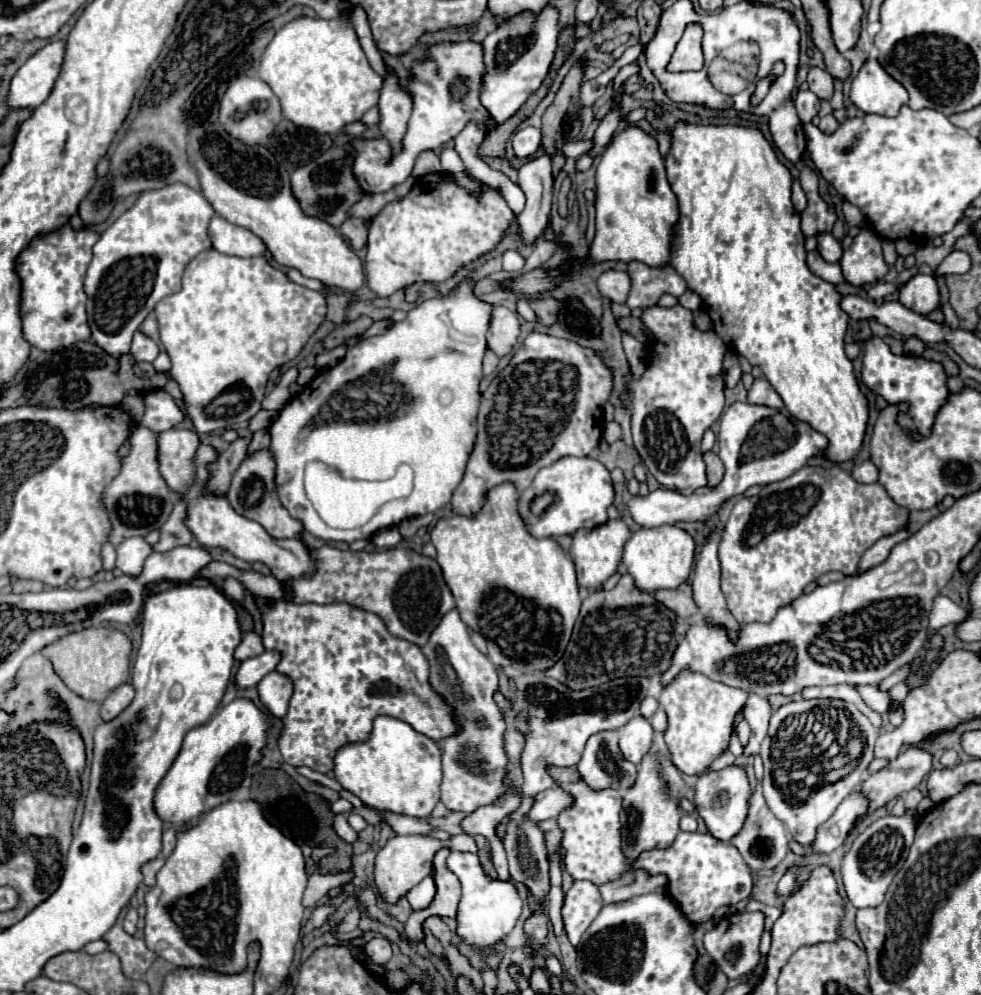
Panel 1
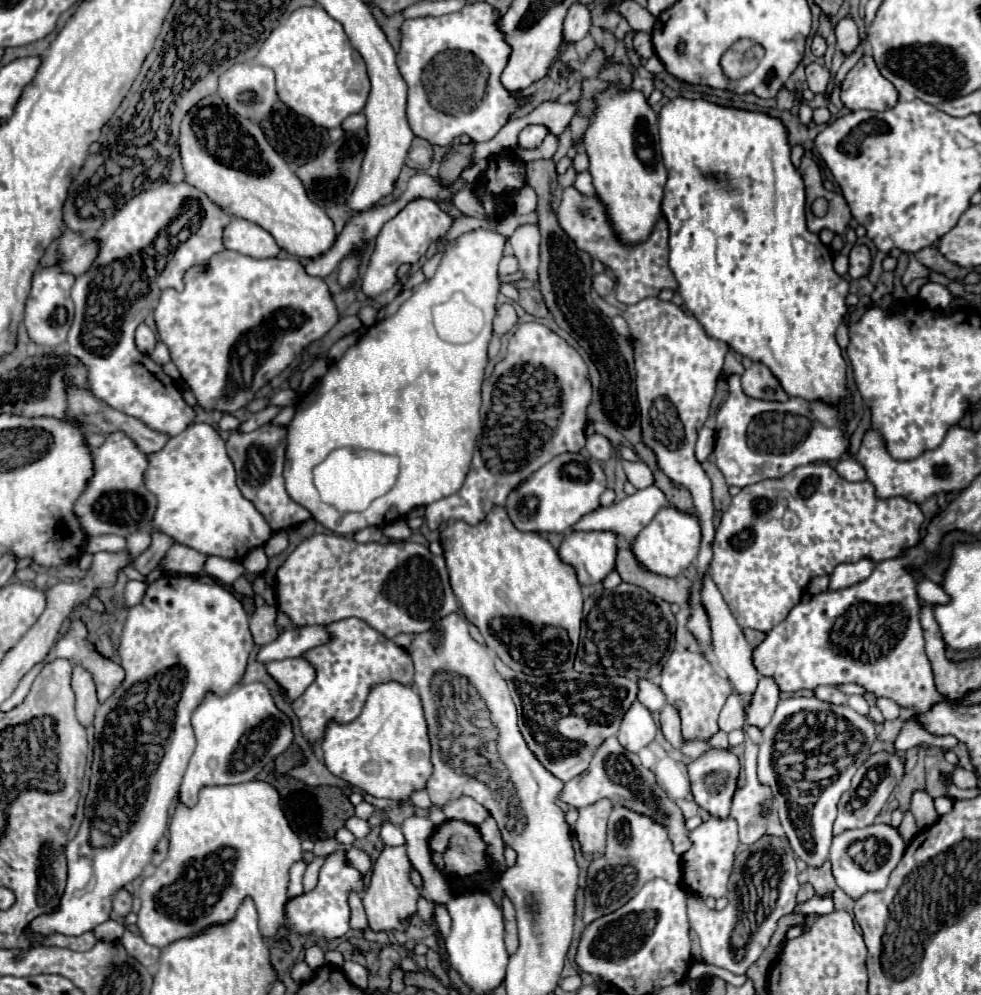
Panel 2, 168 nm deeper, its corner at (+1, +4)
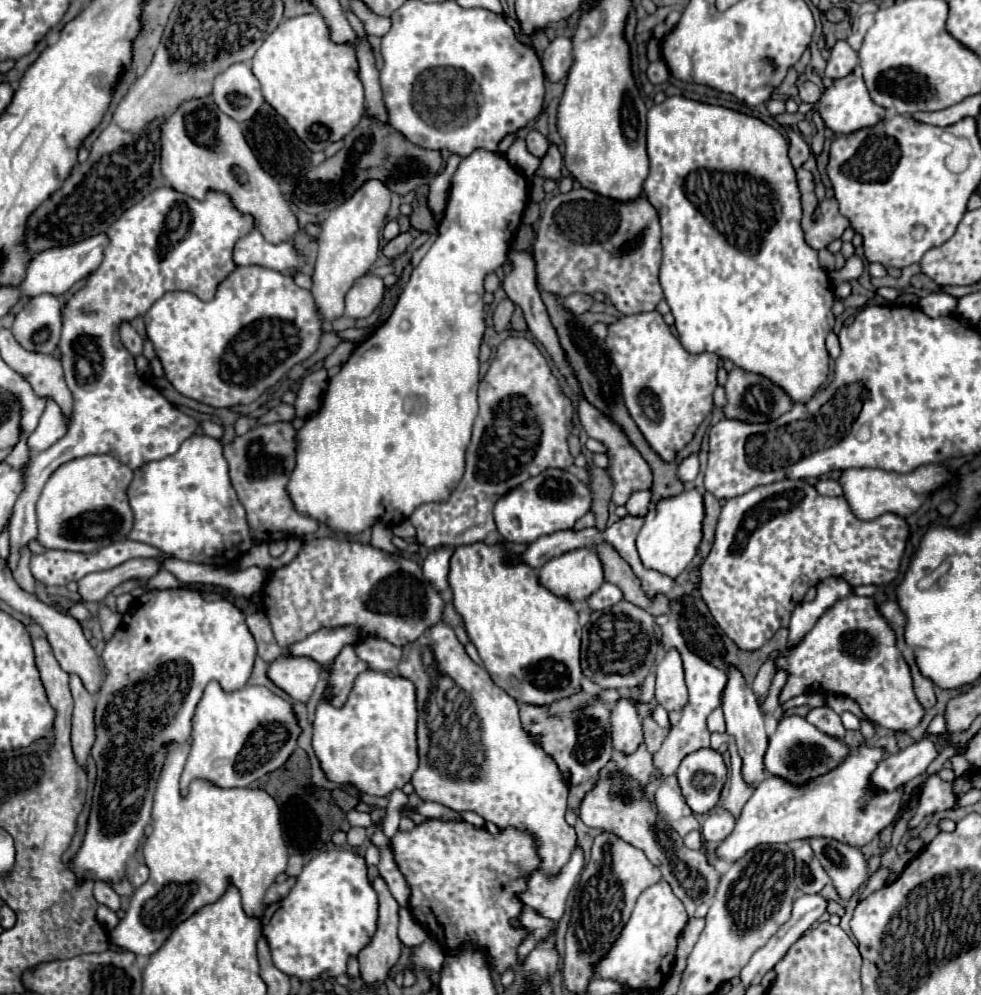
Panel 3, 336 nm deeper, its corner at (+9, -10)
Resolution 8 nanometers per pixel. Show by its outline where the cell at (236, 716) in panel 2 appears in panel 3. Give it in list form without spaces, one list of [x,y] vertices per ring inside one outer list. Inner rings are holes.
[[[209,682],[197,704],[191,734],[191,752],[181,776],[181,792],[193,778],[209,780],[221,788],[249,786],[257,778],[281,768],[297,748],[301,726],[293,704],[265,686],[243,686],[225,692],[219,682]]]

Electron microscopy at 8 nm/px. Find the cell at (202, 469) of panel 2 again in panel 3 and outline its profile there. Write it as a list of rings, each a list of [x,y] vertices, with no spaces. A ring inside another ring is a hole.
[[[195,434],[187,438],[175,454],[157,462],[147,462],[145,466],[137,468],[135,478],[127,488],[127,498],[135,514],[135,524],[127,534],[127,538],[151,544],[161,552],[173,554],[179,560],[227,568],[229,564],[237,564],[239,558],[253,544],[249,526],[245,522],[245,510],[237,500],[237,494],[229,480],[229,468],[223,456],[223,444],[217,438]]]

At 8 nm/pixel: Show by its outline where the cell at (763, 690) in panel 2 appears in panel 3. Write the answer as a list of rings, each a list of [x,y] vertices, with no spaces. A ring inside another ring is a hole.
[[[771,652],[769,654],[769,658],[763,662],[763,666],[761,666],[761,670],[759,670],[759,674],[757,674],[755,682],[753,682],[753,692],[757,694],[759,700],[765,698],[765,690],[769,690],[769,682],[771,682],[771,678],[775,674],[777,656],[779,656],[779,652]]]

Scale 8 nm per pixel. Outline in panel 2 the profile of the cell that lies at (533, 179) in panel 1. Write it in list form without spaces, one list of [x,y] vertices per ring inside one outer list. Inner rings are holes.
[[[523,224],[509,238],[509,242],[513,246],[513,252],[519,260],[519,270],[523,270],[525,276],[531,278],[531,280],[537,280],[539,240],[541,240],[539,224]]]

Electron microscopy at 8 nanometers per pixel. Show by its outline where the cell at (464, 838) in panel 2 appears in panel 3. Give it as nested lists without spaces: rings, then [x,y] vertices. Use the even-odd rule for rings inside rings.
[[[431,818],[417,824],[409,832],[397,832],[391,838],[391,850],[401,874],[409,884],[409,908],[415,922],[425,926],[427,934],[437,940],[445,954],[459,954],[463,944],[471,944],[491,958],[499,974],[503,974],[507,968],[517,968],[517,948],[527,932],[511,926],[511,920],[521,916],[523,902],[519,894],[527,890],[527,876],[541,864],[533,834],[519,828],[503,828],[495,836],[487,828],[475,828],[465,820],[455,822]]]

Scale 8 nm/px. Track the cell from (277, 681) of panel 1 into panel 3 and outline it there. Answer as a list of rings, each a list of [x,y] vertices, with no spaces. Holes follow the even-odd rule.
[[[287,654],[269,664],[269,678],[293,700],[307,702],[319,682],[321,666],[307,656]]]

